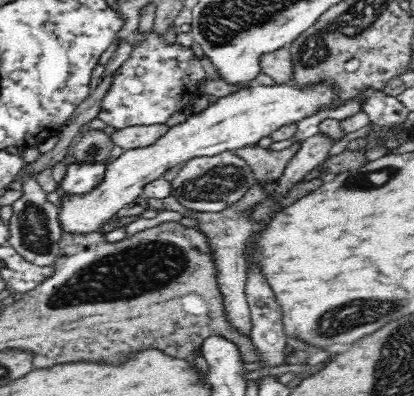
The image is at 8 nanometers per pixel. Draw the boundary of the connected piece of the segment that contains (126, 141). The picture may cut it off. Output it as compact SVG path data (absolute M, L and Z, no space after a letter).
M133 125L122 129L117 129L112 135L111 140L114 145L122 147L123 150L132 150L148 147L156 143L162 135L166 135L169 125Z

